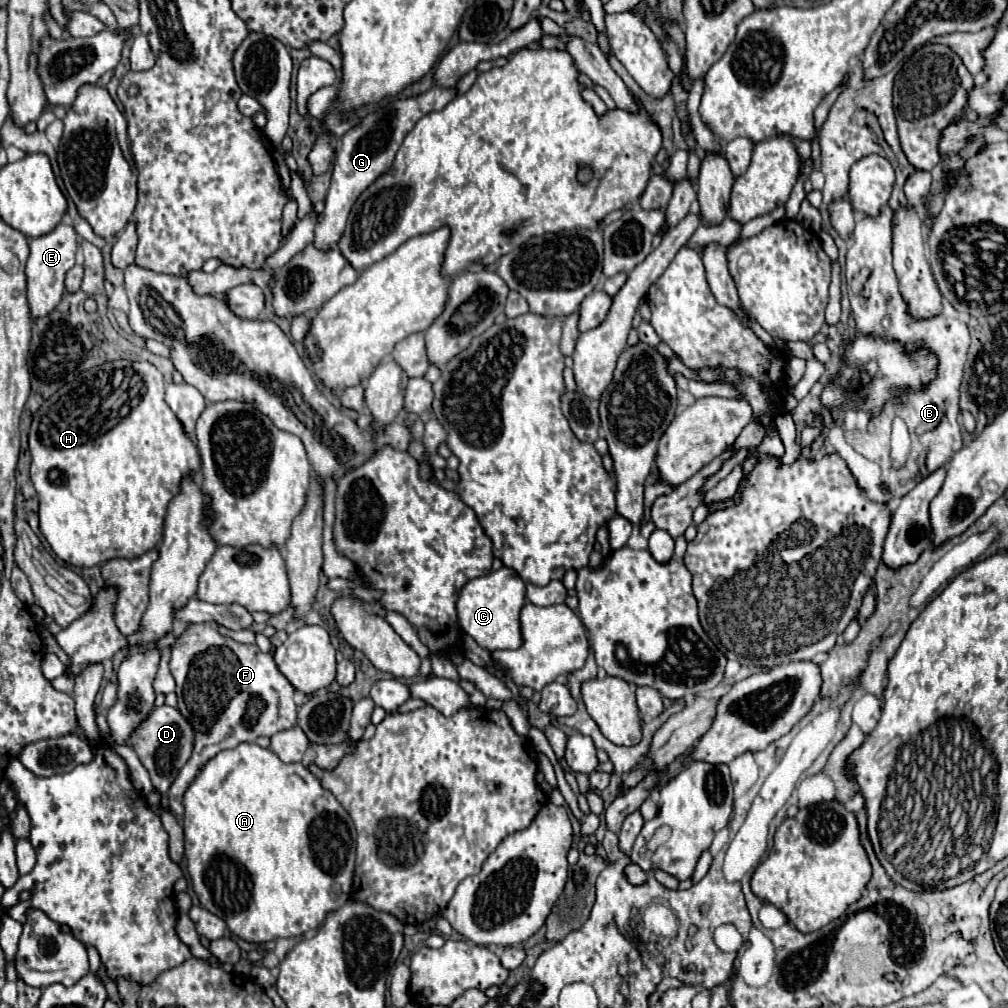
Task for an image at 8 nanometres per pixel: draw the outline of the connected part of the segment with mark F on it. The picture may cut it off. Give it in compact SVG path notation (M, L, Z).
M216 623L188 625L186 633L178 637L178 641L172 645L170 671L172 671L172 677L176 679L176 697L178 697L176 709L188 719L188 723L194 729L192 755L188 763L184 763L184 767L178 771L168 791L172 813L176 817L182 817L184 791L196 779L204 763L214 759L224 749L238 747L240 743L254 743L258 737L272 737L274 733L286 731L288 727L296 727L296 705L294 705L294 687L276 669L274 659L268 653L262 653L256 645L244 645L244 643L232 641L230 637L222 637L216 631Z

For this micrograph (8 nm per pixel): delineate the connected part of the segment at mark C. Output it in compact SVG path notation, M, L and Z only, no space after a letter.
M502 567L494 573L484 575L484 577L476 577L460 589L460 595L456 601L458 625L480 647L484 647L488 651L518 649L522 645L518 615L524 605L524 595L526 595L524 581L516 575L516 571L512 571L508 567Z

